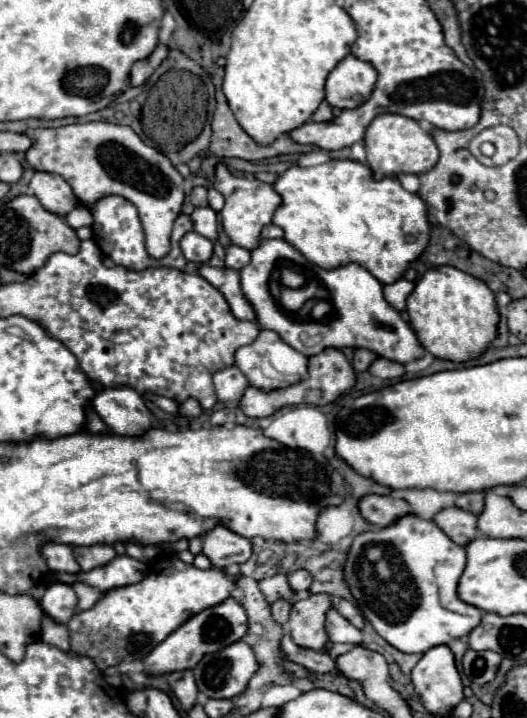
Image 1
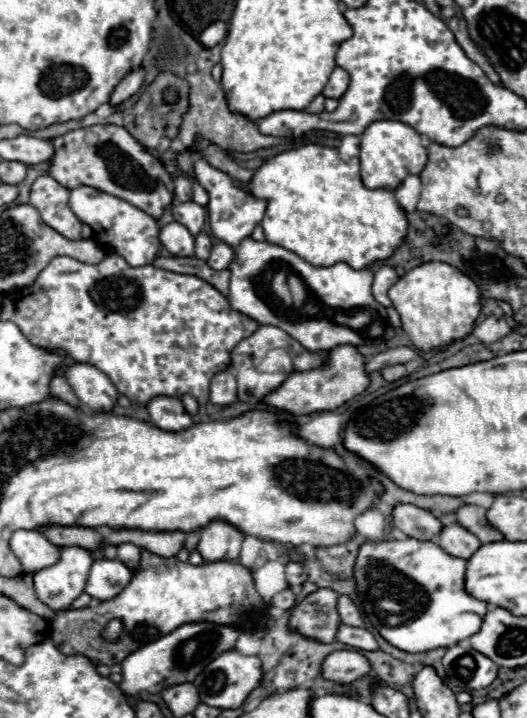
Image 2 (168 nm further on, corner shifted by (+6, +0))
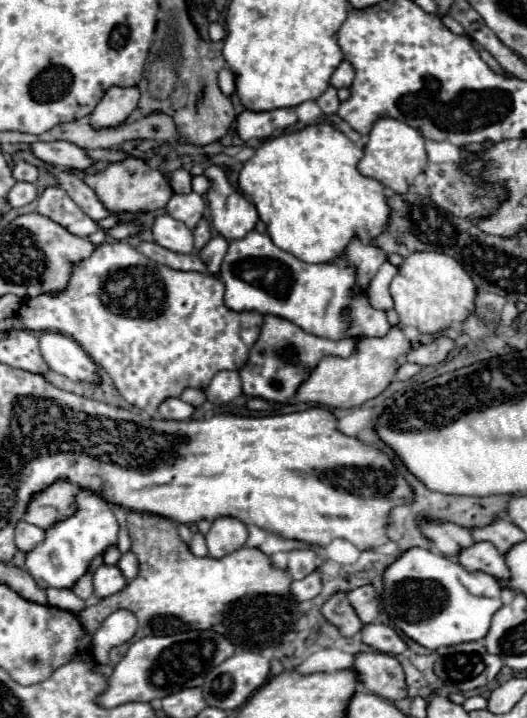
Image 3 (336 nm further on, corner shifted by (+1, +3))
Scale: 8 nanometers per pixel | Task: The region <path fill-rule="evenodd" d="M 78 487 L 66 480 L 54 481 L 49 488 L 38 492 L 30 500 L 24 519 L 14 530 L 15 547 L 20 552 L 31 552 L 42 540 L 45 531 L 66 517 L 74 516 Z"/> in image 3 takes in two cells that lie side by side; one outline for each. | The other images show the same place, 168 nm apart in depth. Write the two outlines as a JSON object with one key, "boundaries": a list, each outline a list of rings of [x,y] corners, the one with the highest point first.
{"boundaries":[[[[54,481],[54,484],[49,485],[49,488],[38,492],[30,500],[24,521],[34,524],[42,530],[49,530],[57,522],[74,516],[77,492],[78,487],[70,484],[69,481]]],[[[22,519],[14,530],[15,547],[20,552],[31,552],[41,541],[45,540],[45,530],[29,524]]]]}

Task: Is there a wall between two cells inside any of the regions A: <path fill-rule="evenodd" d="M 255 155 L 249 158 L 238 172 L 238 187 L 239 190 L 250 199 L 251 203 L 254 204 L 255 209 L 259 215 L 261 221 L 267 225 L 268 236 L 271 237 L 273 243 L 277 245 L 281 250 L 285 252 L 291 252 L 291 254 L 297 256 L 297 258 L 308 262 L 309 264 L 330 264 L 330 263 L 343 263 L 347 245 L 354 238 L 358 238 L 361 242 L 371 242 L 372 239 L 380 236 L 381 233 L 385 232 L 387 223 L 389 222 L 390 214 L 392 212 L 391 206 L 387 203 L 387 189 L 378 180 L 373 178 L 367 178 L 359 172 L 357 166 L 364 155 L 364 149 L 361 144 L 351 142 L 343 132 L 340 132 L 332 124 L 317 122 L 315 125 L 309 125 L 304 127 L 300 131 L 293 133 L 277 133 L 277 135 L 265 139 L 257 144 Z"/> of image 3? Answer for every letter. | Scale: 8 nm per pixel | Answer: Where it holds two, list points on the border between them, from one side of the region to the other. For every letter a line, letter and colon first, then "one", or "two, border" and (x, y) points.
A: one

